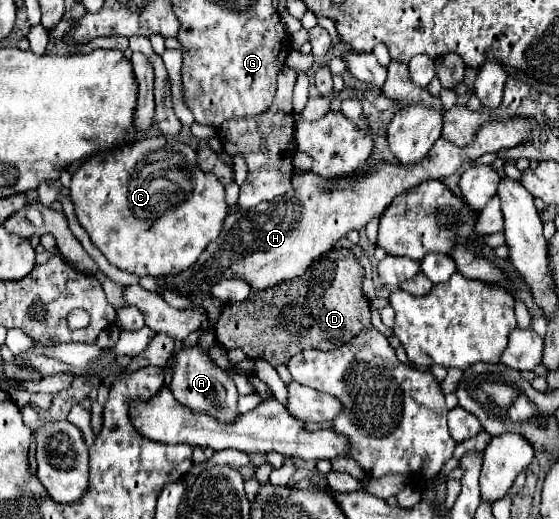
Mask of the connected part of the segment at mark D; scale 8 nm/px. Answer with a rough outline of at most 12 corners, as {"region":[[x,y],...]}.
{"region":[[323,253],[297,281],[227,303],[225,349],[287,365],[371,325],[363,267]]}

